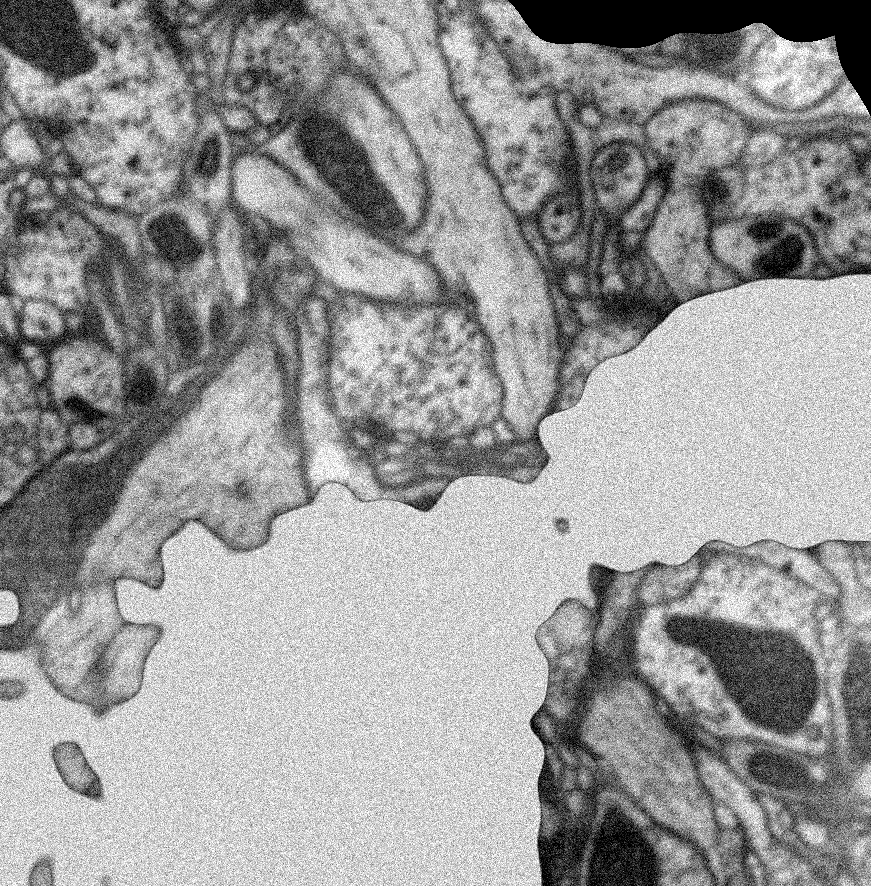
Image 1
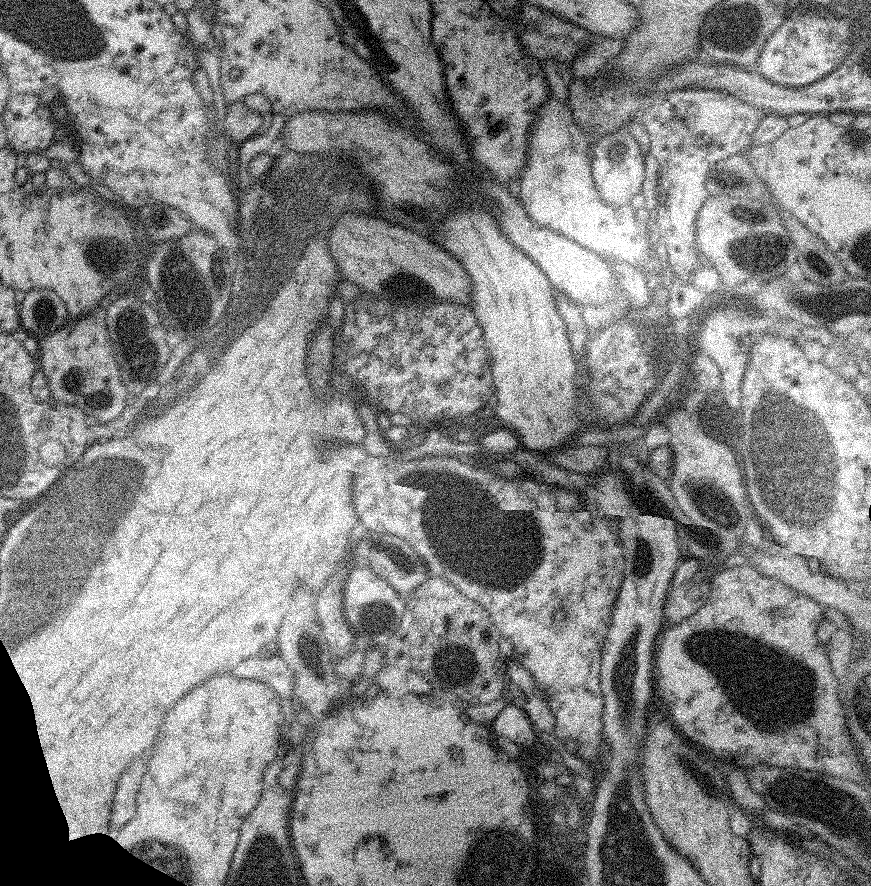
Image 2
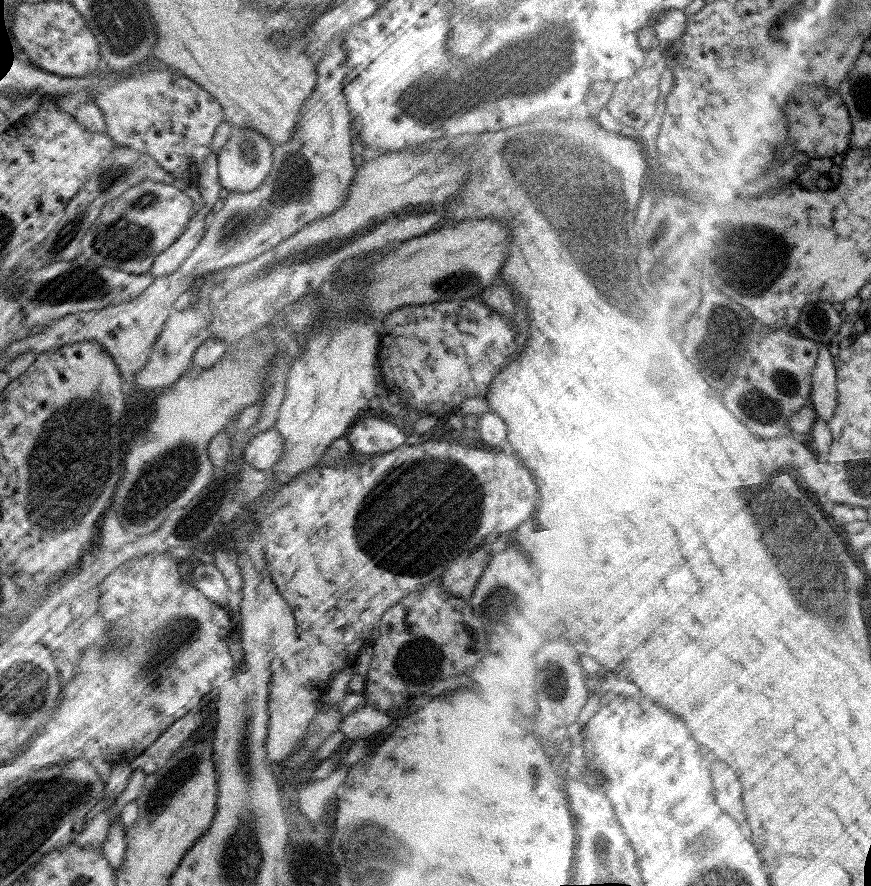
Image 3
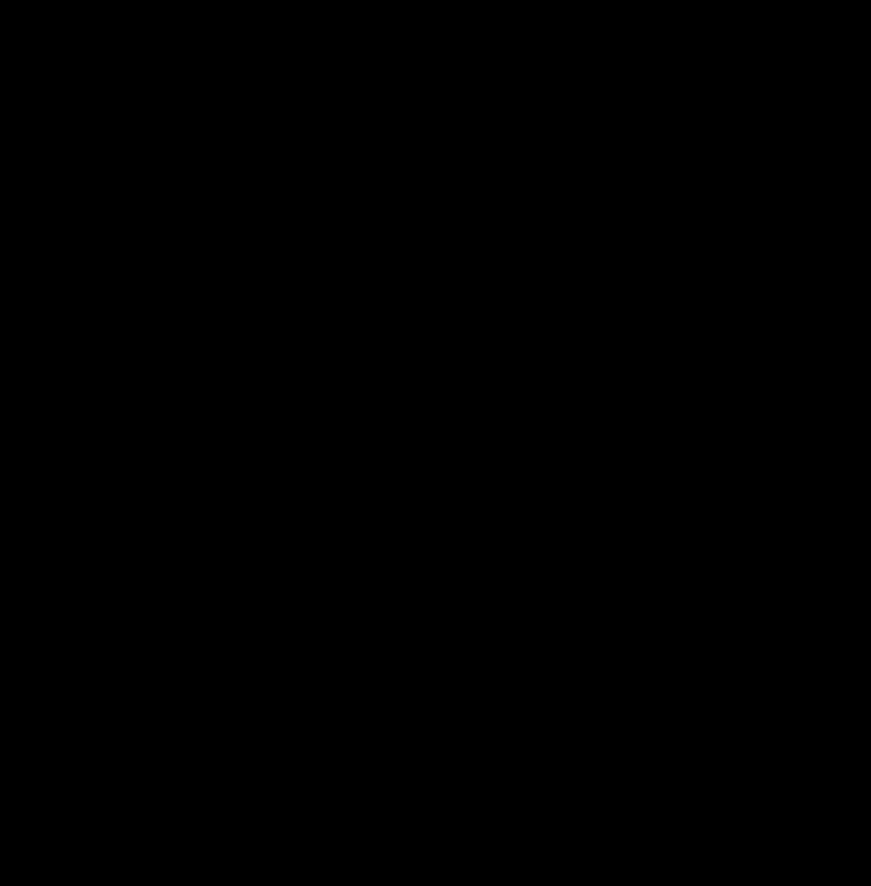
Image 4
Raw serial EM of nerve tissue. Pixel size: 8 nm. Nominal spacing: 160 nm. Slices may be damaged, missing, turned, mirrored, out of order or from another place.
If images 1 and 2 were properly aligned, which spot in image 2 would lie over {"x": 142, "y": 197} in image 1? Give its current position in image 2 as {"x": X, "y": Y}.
{"x": 137, "y": 182}

